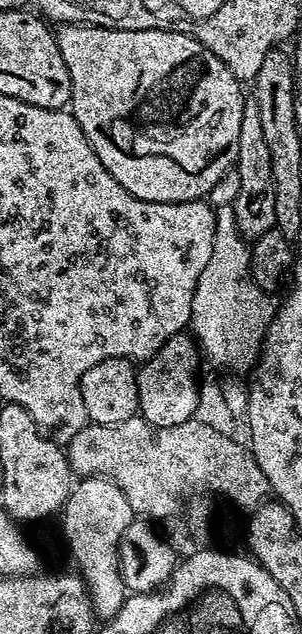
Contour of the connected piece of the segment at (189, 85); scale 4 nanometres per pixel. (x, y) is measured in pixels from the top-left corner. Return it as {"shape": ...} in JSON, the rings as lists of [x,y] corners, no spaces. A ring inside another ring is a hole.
{"shape":[[[67,22],[56,27],[59,52],[63,52],[63,64],[67,64],[67,72],[71,72],[71,100],[69,106],[73,118],[83,128],[83,136],[91,144],[95,156],[99,156],[99,164],[123,184],[125,191],[139,200],[148,202],[195,202],[204,199],[221,178],[234,169],[237,161],[237,141],[239,140],[239,123],[243,120],[243,108],[247,97],[243,92],[243,84],[211,52],[192,34],[184,34],[178,30],[116,30],[102,26],[86,26],[84,22]]]}

